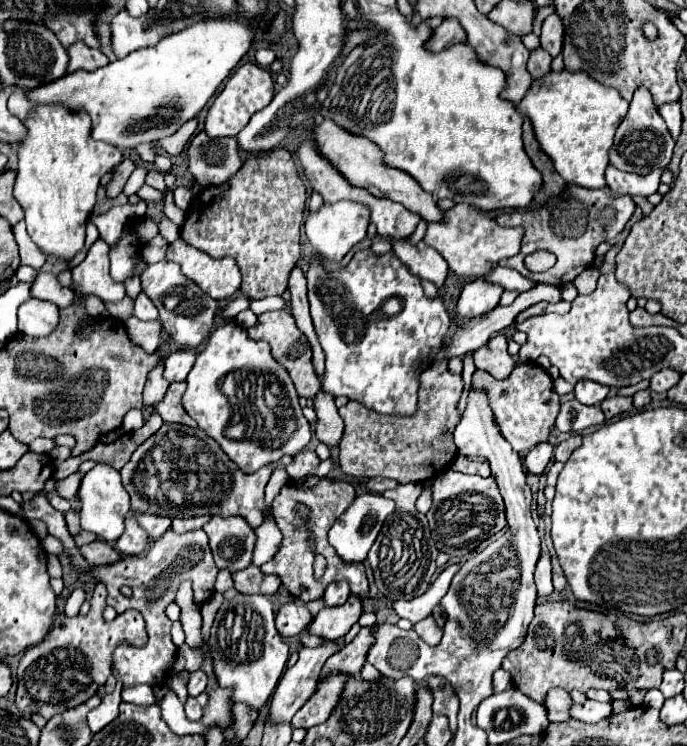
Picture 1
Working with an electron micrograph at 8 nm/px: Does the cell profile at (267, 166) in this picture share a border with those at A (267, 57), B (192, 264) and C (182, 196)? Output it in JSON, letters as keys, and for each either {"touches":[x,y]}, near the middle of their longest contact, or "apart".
{"A":"apart","B":{"touches":[216,258]},"C":{"touches":[190,201]}}

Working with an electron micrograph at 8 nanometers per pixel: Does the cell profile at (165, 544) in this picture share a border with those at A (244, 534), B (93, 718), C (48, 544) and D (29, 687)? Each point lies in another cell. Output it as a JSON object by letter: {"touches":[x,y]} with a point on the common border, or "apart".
{"A":{"touches":[210,548]},"B":{"touches":[118,673]},"C":{"touches":[60,544]},"D":{"touches":[145,629]}}

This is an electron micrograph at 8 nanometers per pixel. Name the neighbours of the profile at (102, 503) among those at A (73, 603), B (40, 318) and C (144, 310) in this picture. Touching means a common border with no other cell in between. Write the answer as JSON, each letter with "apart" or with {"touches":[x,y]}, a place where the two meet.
{"A":"apart","B":"apart","C":"apart"}

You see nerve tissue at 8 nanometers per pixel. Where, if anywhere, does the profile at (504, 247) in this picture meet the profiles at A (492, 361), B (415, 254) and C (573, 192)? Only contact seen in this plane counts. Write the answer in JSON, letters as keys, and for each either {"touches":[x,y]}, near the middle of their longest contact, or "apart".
{"A":"apart","B":{"touches":[438,252]},"C":{"touches":[520,243]}}

